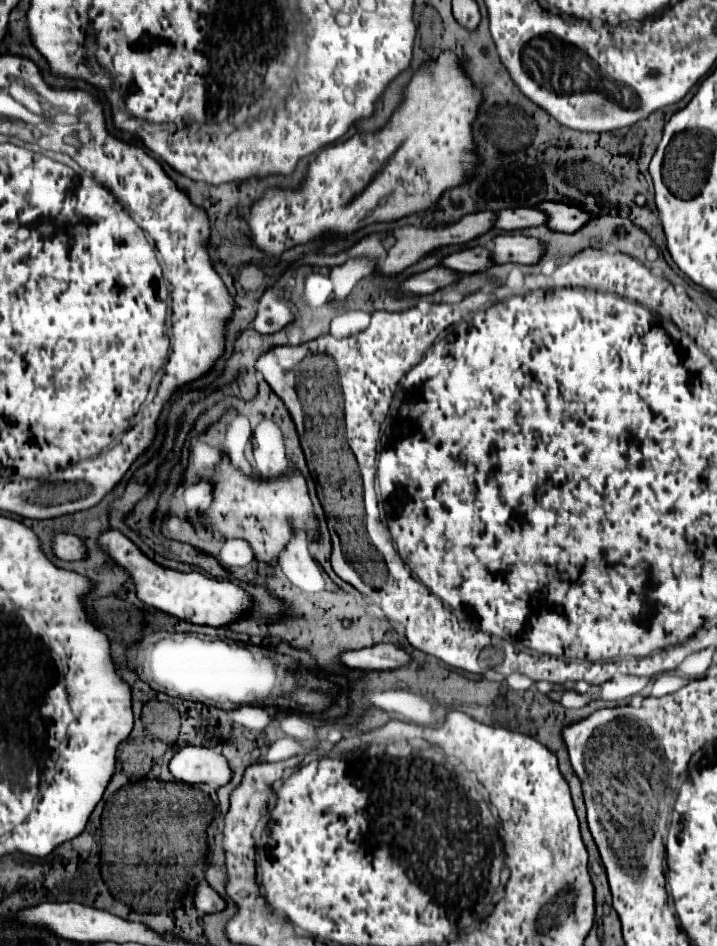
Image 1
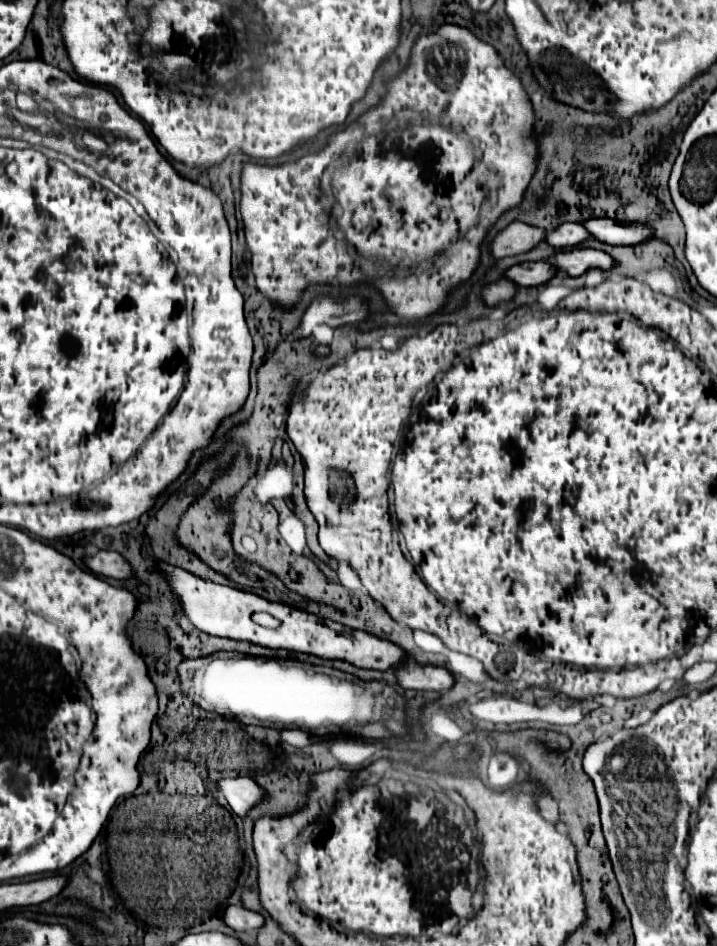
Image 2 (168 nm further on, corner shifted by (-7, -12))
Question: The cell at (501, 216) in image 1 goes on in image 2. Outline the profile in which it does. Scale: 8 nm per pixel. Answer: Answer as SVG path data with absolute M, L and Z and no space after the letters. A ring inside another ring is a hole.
M562 224L560 228L556 228L554 232L548 232L546 242L556 246L556 248L574 248L580 242L588 240L592 236L588 236L588 230L584 228L584 224Z

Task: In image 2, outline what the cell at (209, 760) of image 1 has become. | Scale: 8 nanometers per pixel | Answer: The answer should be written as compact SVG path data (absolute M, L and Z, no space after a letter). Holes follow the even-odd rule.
M248 776L232 778L232 780L230 778L228 780L220 780L218 784L220 784L220 790L224 792L232 812L238 814L240 818L244 818L266 796L264 788L260 788L260 784L256 784Z

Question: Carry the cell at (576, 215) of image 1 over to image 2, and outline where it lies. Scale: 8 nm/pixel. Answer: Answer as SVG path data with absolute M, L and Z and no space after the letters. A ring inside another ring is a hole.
M592 218L592 220L584 222L584 226L596 240L608 242L608 244L634 246L634 244L646 242L654 236L652 228L648 228L644 224L620 224L612 218Z

